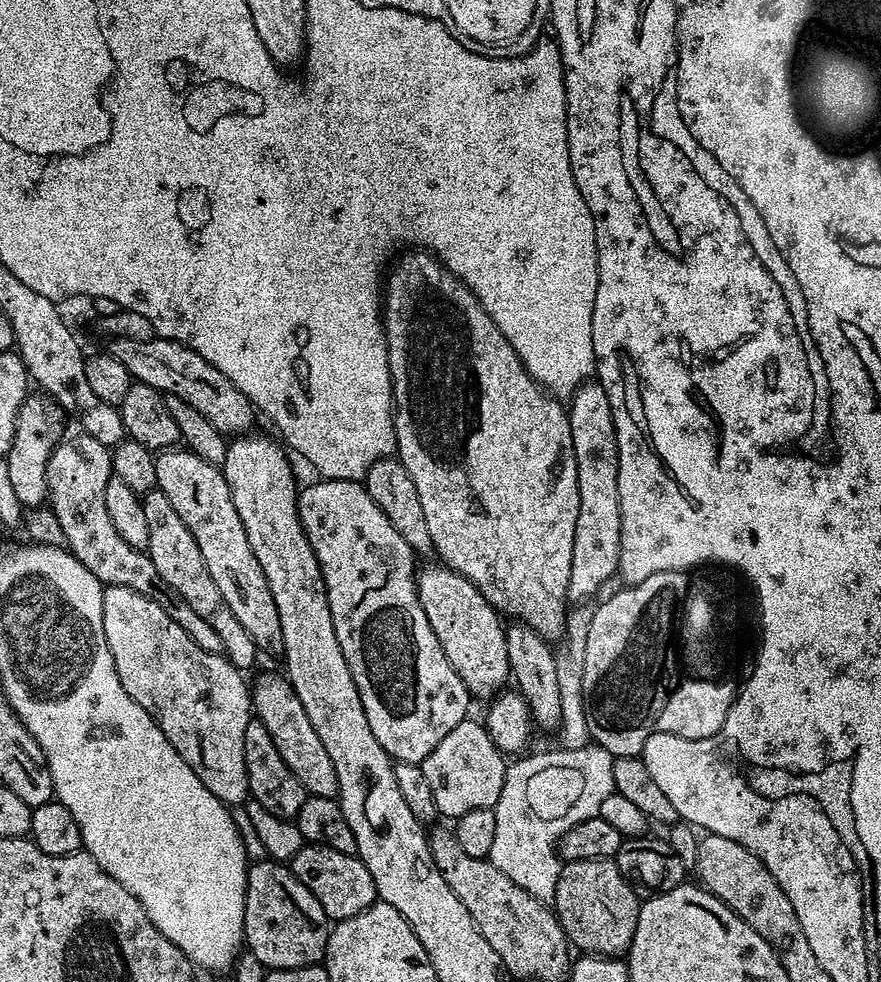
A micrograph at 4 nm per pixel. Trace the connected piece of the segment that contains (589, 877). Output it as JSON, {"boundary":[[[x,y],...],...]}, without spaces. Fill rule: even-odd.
{"boundary":[[[615,859],[610,860],[570,860],[561,867],[558,886],[556,887],[556,899],[554,911],[560,919],[560,925],[568,935],[569,945],[573,949],[593,956],[623,957],[632,945],[634,930],[638,926],[638,914],[642,903],[637,889],[629,884],[628,879],[620,873]]]}

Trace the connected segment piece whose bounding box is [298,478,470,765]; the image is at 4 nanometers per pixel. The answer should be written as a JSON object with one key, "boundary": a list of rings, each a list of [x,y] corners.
{"boundary":[[[323,478],[317,481],[309,488],[299,489],[298,514],[326,582],[338,646],[342,646],[346,666],[350,666],[354,686],[358,686],[358,698],[362,698],[362,710],[366,710],[366,722],[370,722],[370,730],[374,730],[378,746],[382,746],[393,761],[420,765],[430,750],[469,715],[468,688],[462,678],[458,678],[454,666],[450,666],[442,642],[438,642],[438,634],[430,630],[416,589],[418,560],[406,538],[390,526],[390,518],[378,510],[378,502],[370,498],[361,481]]]}

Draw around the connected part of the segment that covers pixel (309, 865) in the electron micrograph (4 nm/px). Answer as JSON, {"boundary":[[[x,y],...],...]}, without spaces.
{"boundary":[[[306,842],[302,850],[294,854],[290,867],[298,882],[302,882],[302,886],[306,886],[314,898],[318,898],[318,906],[322,906],[329,921],[345,920],[377,903],[374,878],[370,878],[370,870],[366,870],[357,855],[342,854],[342,850],[330,850],[330,846]]]}

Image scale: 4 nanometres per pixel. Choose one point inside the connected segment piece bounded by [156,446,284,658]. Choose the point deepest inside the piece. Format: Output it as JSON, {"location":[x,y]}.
{"location":[197,489]}

